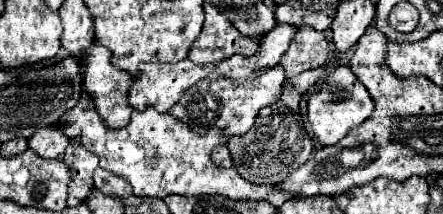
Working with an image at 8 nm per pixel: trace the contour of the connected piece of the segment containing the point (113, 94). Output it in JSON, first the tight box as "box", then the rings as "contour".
{"box":[82,43,134,129],"contour":[[[96,43],[82,57],[82,73],[84,73],[84,91],[92,99],[96,111],[106,121],[106,125],[112,129],[128,125],[130,113],[132,113],[132,105],[128,105],[128,89],[134,77],[128,73],[122,73],[122,69],[116,69],[116,65],[112,65],[112,53],[108,53],[108,49]]]}

